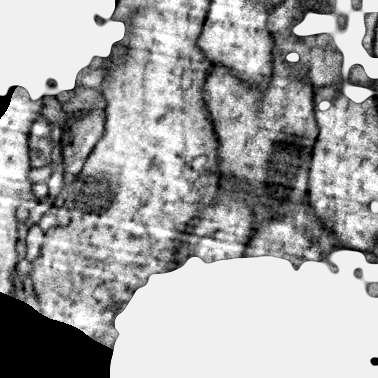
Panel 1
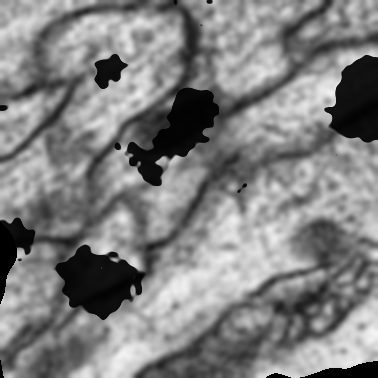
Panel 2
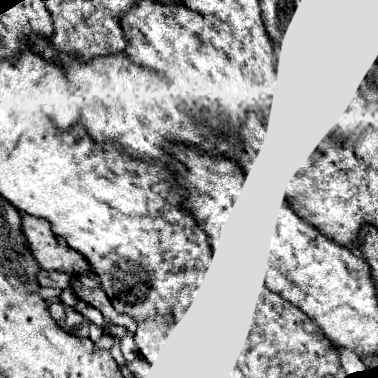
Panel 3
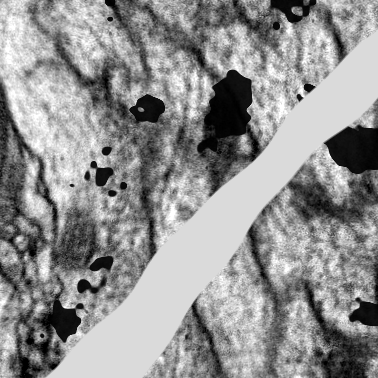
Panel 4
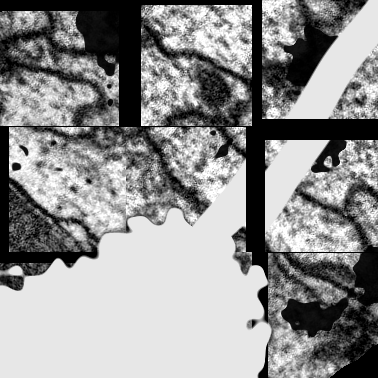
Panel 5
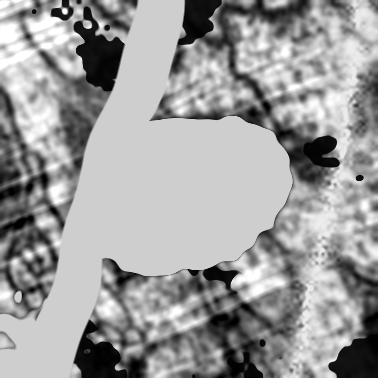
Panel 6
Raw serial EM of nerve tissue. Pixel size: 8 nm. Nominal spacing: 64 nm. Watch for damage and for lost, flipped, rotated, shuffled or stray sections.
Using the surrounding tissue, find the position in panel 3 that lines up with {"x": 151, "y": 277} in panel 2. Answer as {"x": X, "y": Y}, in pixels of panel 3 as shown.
{"x": 58, "y": 140}

